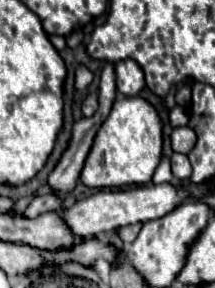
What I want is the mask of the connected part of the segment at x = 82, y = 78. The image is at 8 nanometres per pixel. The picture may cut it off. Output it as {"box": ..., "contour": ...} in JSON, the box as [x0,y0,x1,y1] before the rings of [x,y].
{"box":[75,66,93,89],"contour":[[[79,66],[75,73],[75,89],[86,89],[92,80],[93,74],[85,66]]]}

